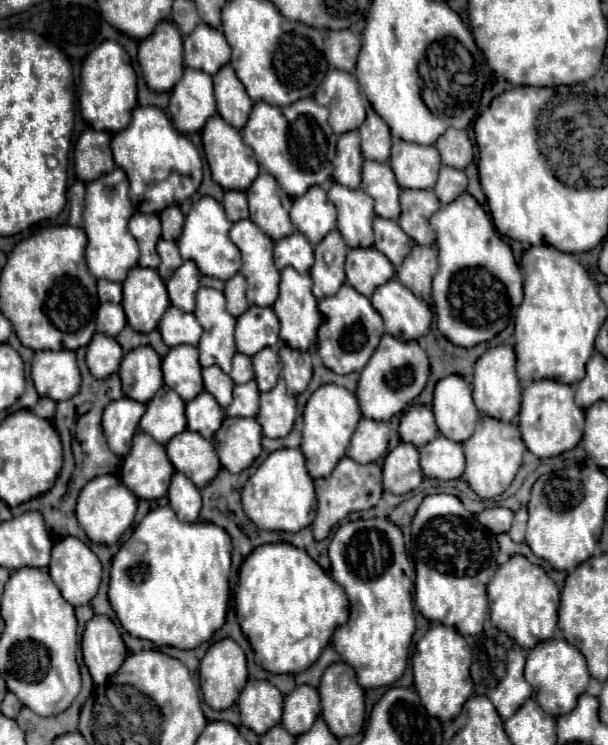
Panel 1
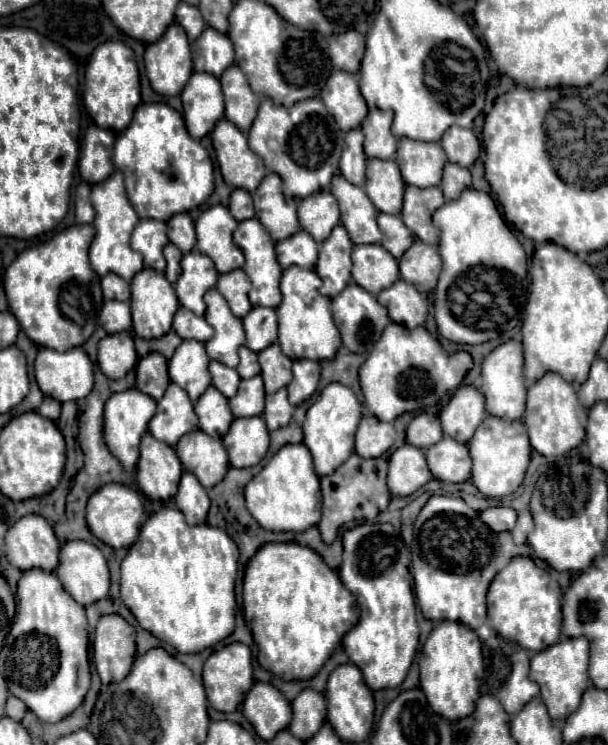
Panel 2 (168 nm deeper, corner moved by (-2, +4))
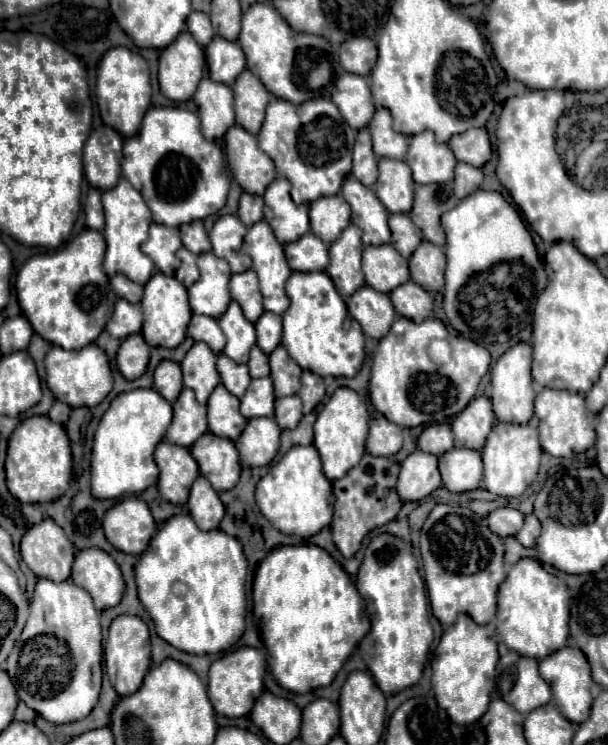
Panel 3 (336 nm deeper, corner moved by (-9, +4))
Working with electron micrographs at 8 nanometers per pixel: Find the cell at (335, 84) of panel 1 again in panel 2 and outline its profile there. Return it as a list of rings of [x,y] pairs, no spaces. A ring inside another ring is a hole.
[[[333,71],[321,99],[329,113],[333,113],[341,131],[349,131],[361,125],[367,115],[367,103],[359,91],[357,75],[345,71]]]

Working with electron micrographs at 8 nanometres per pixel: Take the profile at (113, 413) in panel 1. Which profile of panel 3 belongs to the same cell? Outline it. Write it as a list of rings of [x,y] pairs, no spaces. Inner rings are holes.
[[[132,389],[126,393],[120,393],[100,419],[100,425],[94,435],[94,445],[92,445],[92,495],[102,497],[102,499],[118,499],[124,493],[142,493],[146,487],[156,485],[158,479],[158,467],[154,463],[154,447],[162,441],[168,425],[172,421],[172,405],[160,397],[154,389]]]

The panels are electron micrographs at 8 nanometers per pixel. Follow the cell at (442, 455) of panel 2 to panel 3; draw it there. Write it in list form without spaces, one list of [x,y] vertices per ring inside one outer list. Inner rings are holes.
[[[450,449],[440,461],[442,483],[448,491],[470,491],[480,487],[482,457],[472,449]]]

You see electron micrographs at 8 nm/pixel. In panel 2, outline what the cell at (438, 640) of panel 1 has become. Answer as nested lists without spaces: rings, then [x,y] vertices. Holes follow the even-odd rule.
[[[441,621],[431,631],[419,657],[421,669],[421,689],[435,713],[449,721],[459,721],[475,711],[479,699],[479,681],[483,675],[483,655],[481,639],[477,633],[457,621]]]

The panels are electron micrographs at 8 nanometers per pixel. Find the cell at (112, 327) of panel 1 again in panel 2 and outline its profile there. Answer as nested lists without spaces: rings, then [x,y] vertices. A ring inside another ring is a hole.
[[[105,301],[101,315],[99,315],[99,325],[111,335],[111,333],[121,333],[131,329],[131,313],[129,313],[129,303],[127,301]]]

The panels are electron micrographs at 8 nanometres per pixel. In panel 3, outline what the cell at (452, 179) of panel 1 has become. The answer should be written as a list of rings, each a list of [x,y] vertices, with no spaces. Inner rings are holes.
[[[458,163],[454,169],[456,177],[454,177],[454,193],[458,199],[464,199],[468,193],[474,193],[480,183],[482,183],[482,169],[476,169],[468,163]]]

